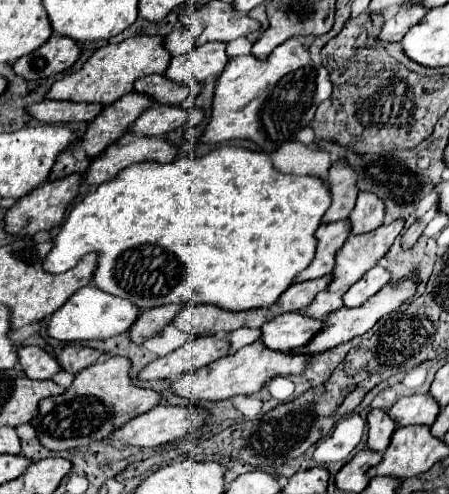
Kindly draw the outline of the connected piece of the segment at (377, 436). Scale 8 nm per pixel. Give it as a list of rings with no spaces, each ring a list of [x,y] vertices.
[[[373,409],[367,417],[367,449],[369,451],[385,451],[389,445],[389,439],[395,431],[395,423],[389,419],[385,411]]]

